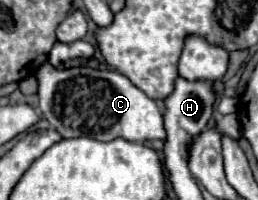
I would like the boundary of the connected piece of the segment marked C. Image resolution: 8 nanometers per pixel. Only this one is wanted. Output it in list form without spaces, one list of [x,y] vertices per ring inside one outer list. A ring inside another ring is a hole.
[[[48,61],[36,71],[38,79],[38,97],[40,97],[40,109],[44,119],[52,123],[52,127],[62,137],[92,137],[98,141],[112,141],[112,139],[128,139],[128,141],[164,141],[164,117],[158,109],[158,105],[138,87],[134,87],[124,75],[118,71],[100,71],[90,67],[76,67],[76,69],[56,69]]]

